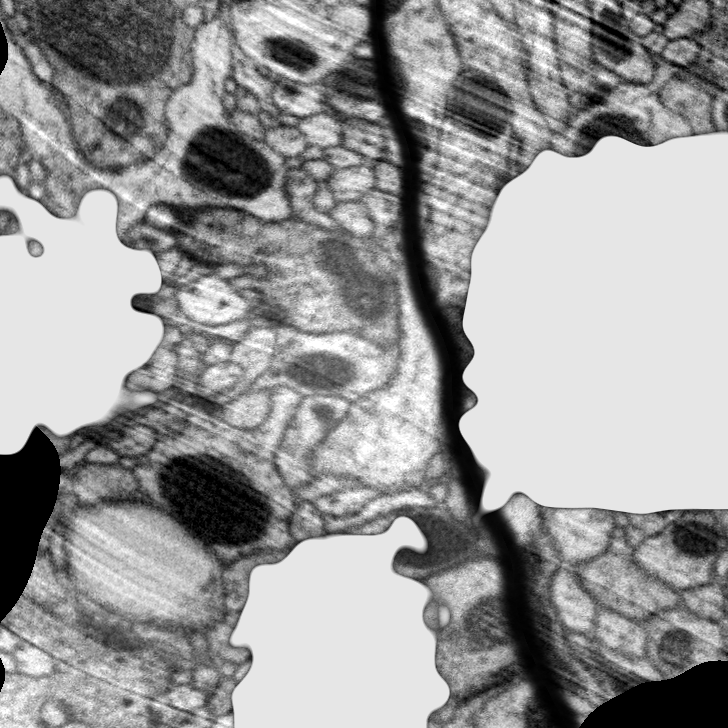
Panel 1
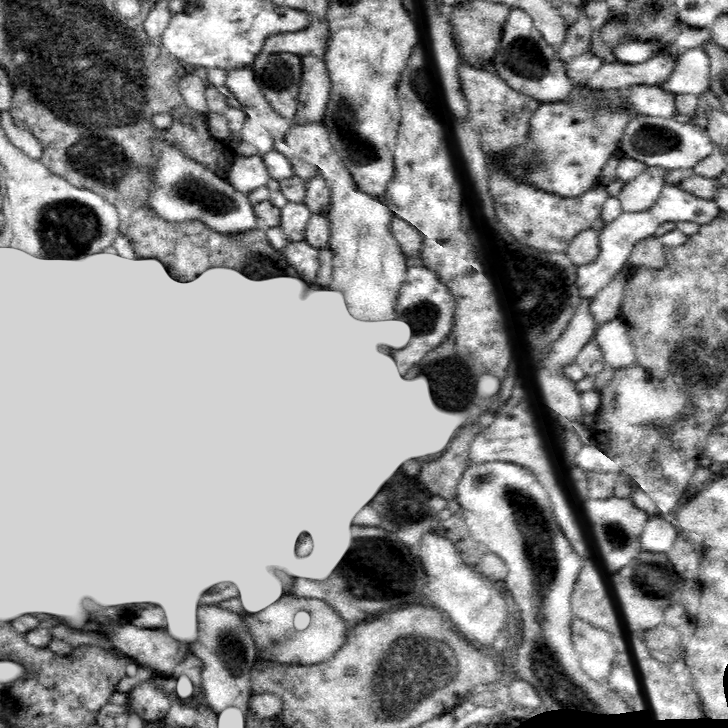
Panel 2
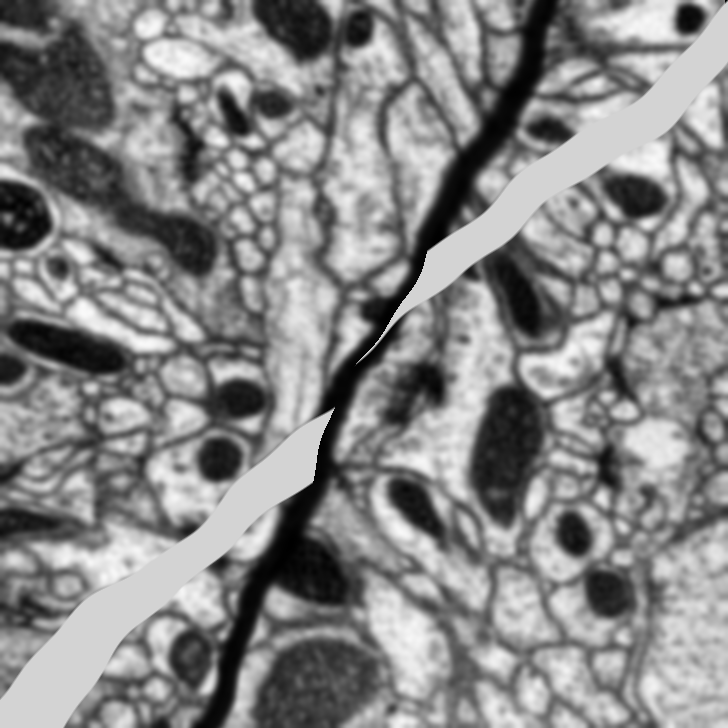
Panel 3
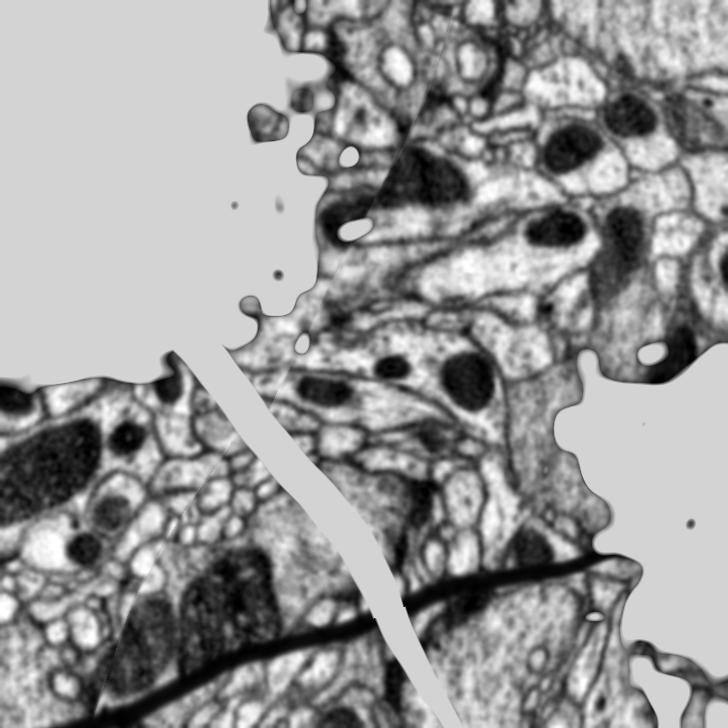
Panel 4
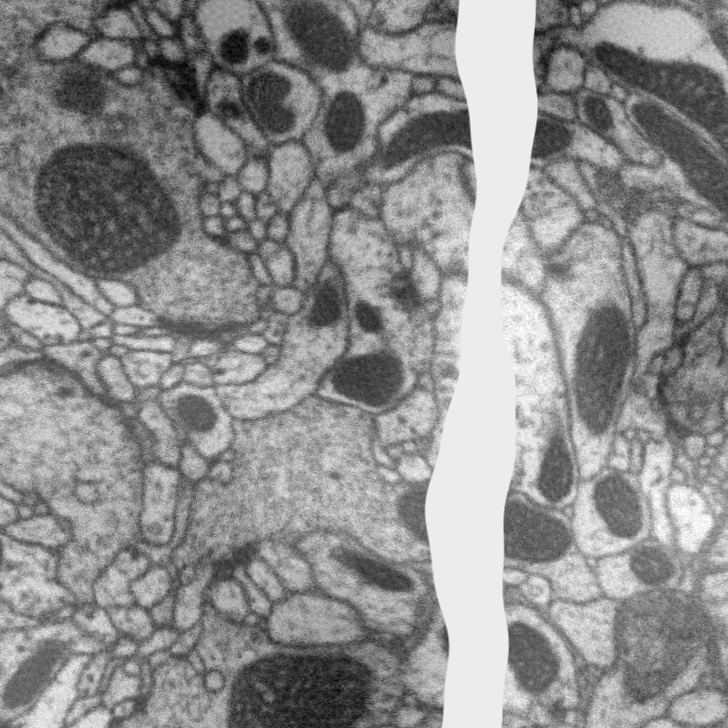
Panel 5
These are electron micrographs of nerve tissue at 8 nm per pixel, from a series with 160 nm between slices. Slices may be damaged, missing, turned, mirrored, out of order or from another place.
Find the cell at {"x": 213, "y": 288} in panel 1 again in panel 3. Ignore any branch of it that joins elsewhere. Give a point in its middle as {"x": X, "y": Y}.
{"x": 86, "y": 314}

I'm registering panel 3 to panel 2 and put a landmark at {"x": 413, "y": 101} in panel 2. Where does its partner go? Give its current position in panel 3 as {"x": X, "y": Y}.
{"x": 410, "y": 153}

